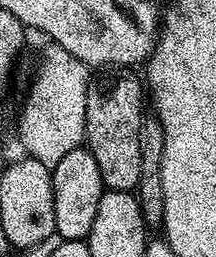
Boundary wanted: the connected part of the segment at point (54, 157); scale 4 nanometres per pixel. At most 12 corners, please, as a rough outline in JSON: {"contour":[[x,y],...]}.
{"contour":[[52,43],[17,121],[30,158],[85,145],[90,66]]}

